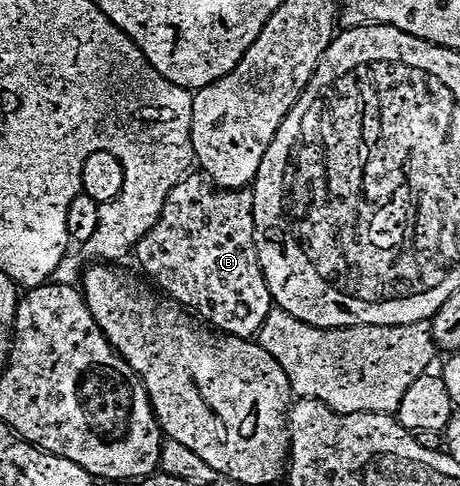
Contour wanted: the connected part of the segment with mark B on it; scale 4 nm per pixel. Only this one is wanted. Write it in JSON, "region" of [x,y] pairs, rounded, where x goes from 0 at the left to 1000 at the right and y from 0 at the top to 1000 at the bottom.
{"region":[[[407,356],[378,381],[374,395],[365,395],[365,412],[343,438],[343,451],[287,523],[300,529],[311,560],[354,607],[372,605],[361,609],[485,689],[550,698],[591,636],[591,615],[552,508],[552,403],[541,389],[467,387],[437,356]]]}

